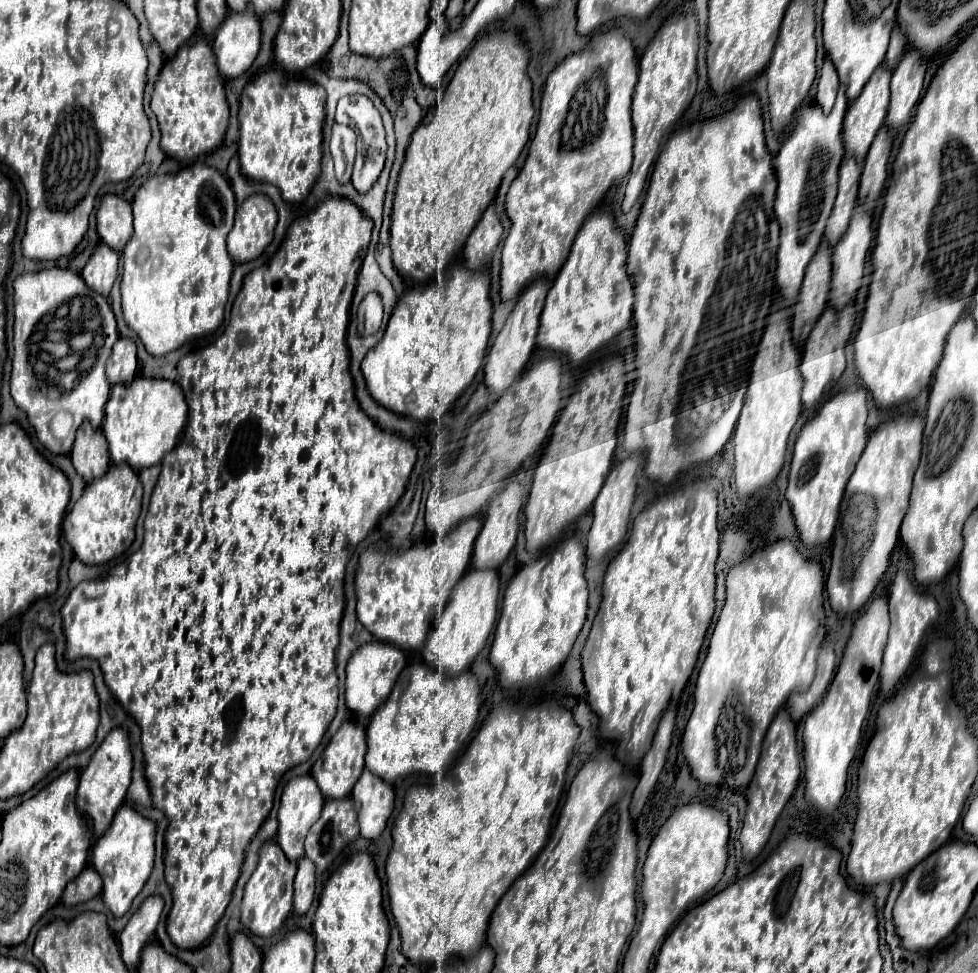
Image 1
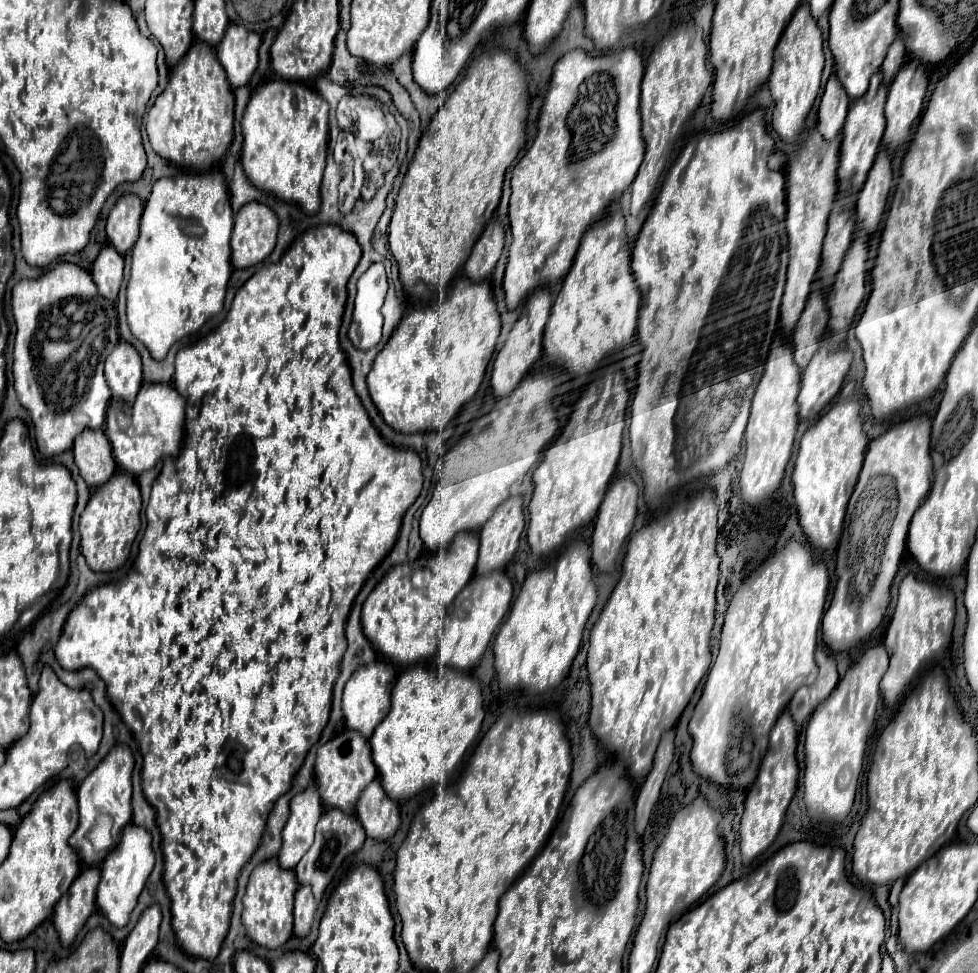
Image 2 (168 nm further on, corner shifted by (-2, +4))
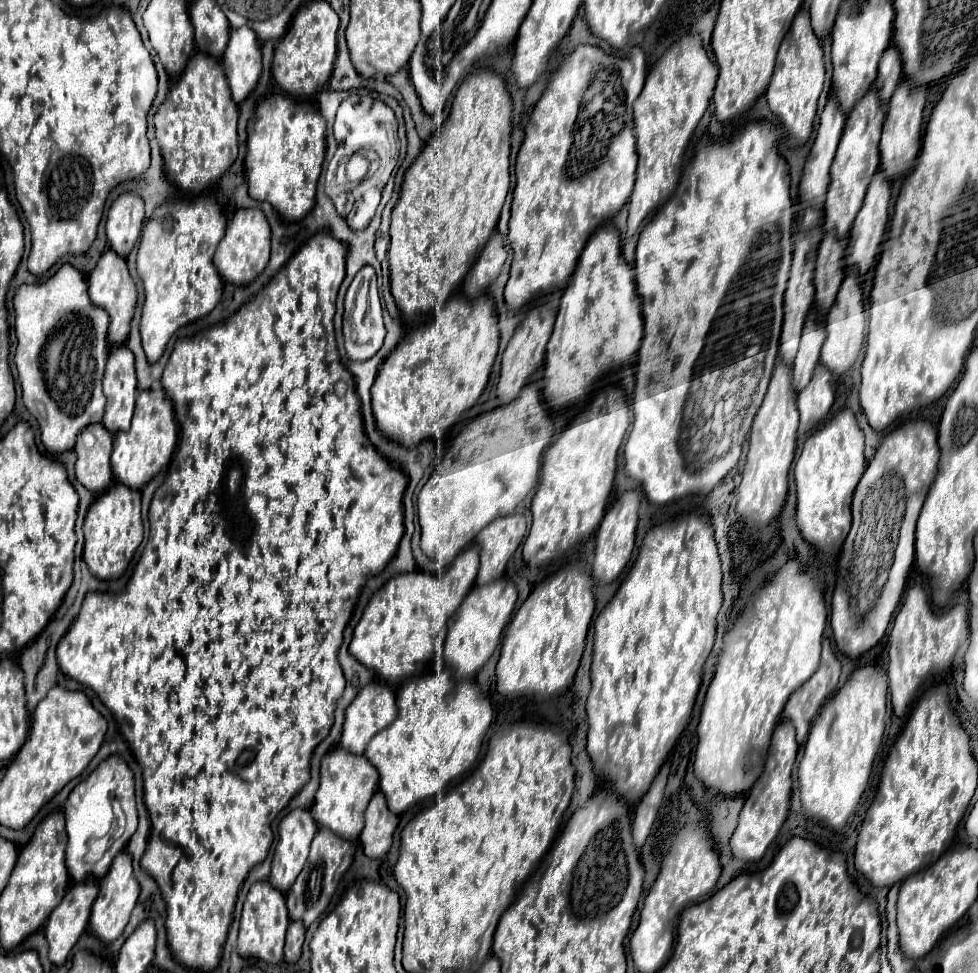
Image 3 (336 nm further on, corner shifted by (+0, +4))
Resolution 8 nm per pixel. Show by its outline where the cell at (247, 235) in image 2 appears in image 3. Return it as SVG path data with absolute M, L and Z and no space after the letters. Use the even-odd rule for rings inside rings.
M238 209L214 255L214 265L220 269L220 275L234 285L246 285L260 275L270 259L270 235L270 225L260 209Z

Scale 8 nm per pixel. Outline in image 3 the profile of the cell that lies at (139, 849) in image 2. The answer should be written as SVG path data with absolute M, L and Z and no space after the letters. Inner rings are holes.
M124 849L112 861L112 869L106 873L106 877L100 879L100 891L98 891L98 897L92 907L92 915L90 915L90 931L96 937L100 937L104 943L118 939L124 927L128 925L128 919L138 901L138 895L140 895L140 885L132 875L132 855Z

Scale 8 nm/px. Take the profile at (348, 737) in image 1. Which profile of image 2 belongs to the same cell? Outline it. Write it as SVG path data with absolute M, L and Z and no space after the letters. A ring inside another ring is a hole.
M342 731L330 743L318 749L316 757L316 781L322 803L332 809L342 809L344 813L356 813L356 801L364 787L378 777L374 761L370 757L370 743L358 731Z

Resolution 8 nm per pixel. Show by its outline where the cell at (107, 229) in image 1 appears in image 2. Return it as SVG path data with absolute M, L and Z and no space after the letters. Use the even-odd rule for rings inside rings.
M124 195L112 207L106 221L106 233L108 233L110 245L118 249L118 253L124 255L134 247L140 235L142 211L144 211L144 205L136 195Z

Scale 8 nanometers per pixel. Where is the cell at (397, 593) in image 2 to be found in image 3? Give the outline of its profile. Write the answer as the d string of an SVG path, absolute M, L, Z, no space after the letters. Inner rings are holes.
M468 545L464 553L452 561L444 577L424 571L400 573L386 581L368 601L354 637L350 653L368 669L376 671L386 681L402 681L416 673L416 669L442 649L446 637L446 621L456 611L468 589L474 585L480 565L480 547Z

